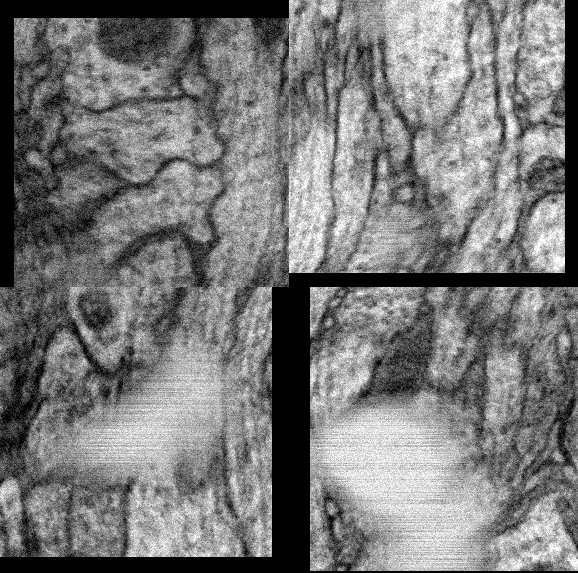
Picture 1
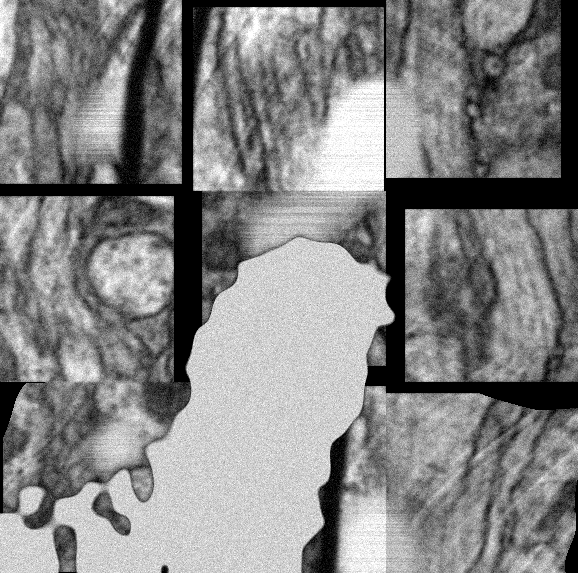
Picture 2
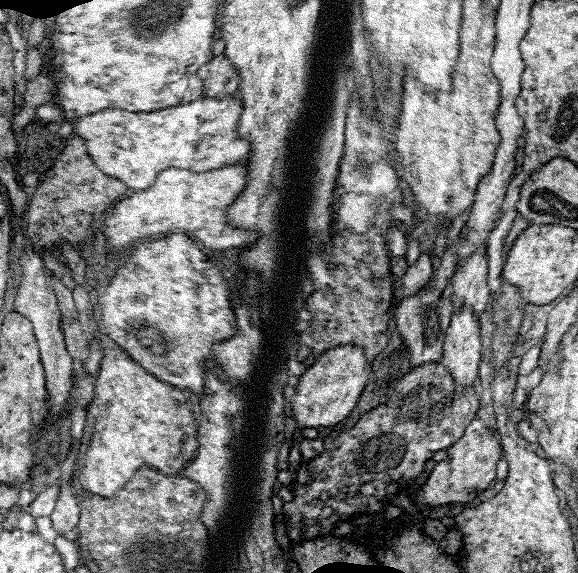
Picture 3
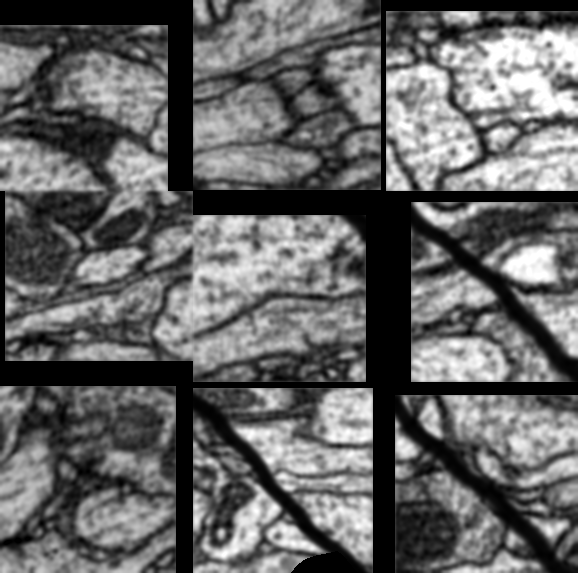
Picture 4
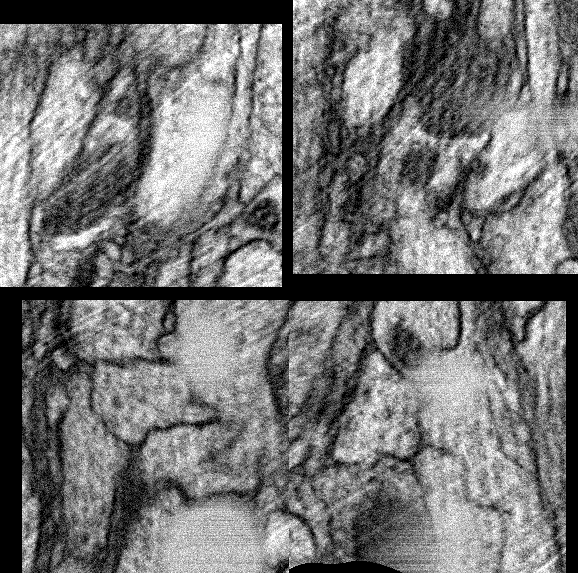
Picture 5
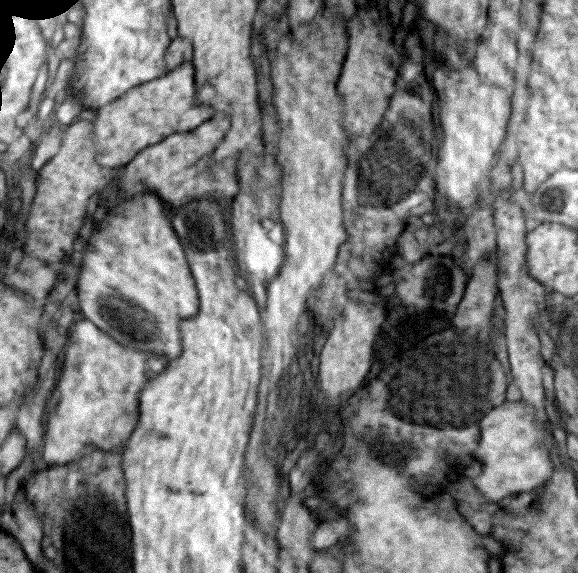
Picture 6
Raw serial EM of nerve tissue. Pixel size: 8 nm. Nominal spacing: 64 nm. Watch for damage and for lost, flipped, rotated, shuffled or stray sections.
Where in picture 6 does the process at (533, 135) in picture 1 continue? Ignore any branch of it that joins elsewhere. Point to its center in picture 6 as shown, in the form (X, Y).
(571, 198)

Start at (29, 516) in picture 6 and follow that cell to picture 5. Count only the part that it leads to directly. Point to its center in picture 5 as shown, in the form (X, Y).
(317, 514)

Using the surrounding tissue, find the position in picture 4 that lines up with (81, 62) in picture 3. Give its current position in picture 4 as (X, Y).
(506, 46)

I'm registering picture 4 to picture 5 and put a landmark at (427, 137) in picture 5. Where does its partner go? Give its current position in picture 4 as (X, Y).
(166, 430)

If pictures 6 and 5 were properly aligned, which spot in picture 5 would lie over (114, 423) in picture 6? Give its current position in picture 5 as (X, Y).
(400, 438)

